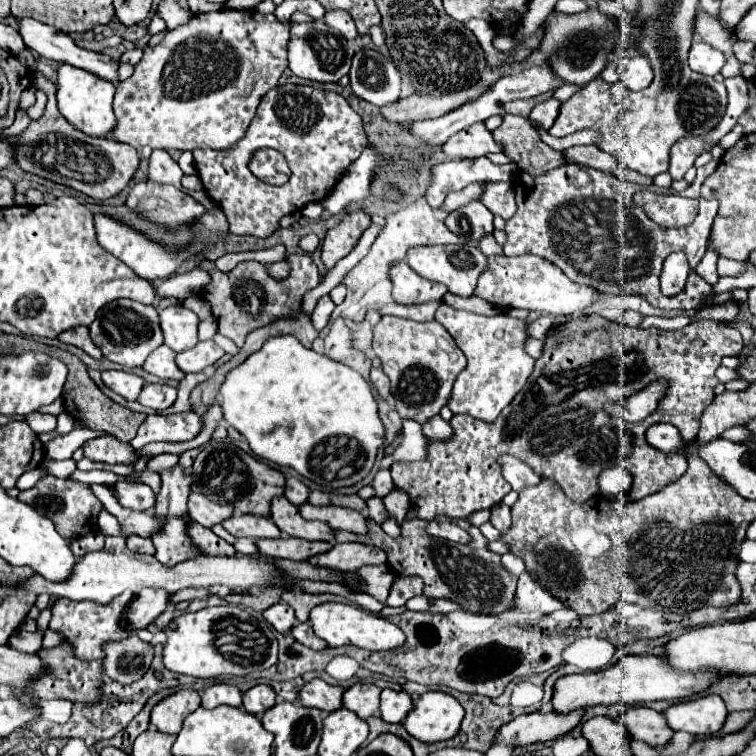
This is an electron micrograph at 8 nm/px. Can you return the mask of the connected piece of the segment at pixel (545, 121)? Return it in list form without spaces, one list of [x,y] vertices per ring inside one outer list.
[[[550,97],[550,99],[546,99],[546,101],[538,103],[538,105],[532,109],[530,119],[540,121],[544,129],[550,129],[550,127],[552,127],[552,123],[554,123],[554,119],[556,119],[558,107],[560,107],[560,101],[556,101],[556,99],[552,99],[552,97]]]

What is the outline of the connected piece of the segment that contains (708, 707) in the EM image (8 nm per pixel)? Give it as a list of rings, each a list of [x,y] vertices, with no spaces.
[[[710,693],[692,701],[680,701],[664,711],[668,725],[674,731],[688,731],[692,735],[714,735],[724,725],[728,709],[720,695]]]

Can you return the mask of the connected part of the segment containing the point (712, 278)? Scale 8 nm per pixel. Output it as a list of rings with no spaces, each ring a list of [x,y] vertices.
[[[708,249],[706,255],[704,255],[704,259],[702,259],[702,261],[698,263],[698,267],[696,267],[696,273],[698,273],[704,281],[708,281],[710,285],[714,285],[714,283],[718,281],[716,261],[718,261],[718,257],[712,253],[712,249]]]

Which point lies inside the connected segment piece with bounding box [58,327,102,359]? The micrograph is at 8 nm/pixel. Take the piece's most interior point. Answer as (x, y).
(78, 336)

